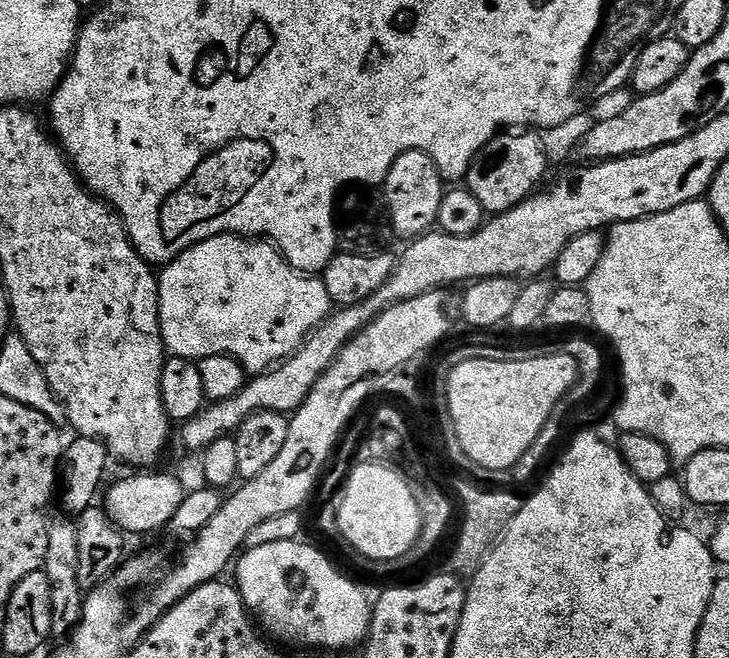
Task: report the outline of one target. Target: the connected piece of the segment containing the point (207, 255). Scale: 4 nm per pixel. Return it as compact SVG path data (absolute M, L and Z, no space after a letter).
M229 234L204 240L201 244L195 244L193 248L187 248L181 256L176 257L175 260L169 260L167 264L163 265L158 279L160 281L160 329L162 330L165 349L178 358L186 358L197 362L215 356L232 356L244 367L245 373L248 374L263 374L287 360L293 352L300 349L301 344L312 335L312 331L323 324L334 311L330 294L326 294L323 279L312 274L305 275L305 273L293 268L275 244L265 242L260 238Z

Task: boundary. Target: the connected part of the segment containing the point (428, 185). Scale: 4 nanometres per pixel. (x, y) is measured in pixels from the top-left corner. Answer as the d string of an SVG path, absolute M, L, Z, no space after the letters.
M410 150L401 154L394 166L390 166L382 191L383 203L392 219L392 231L399 239L401 236L404 242L411 242L417 236L424 236L437 227L438 210L442 210L446 181L430 154L422 150Z

